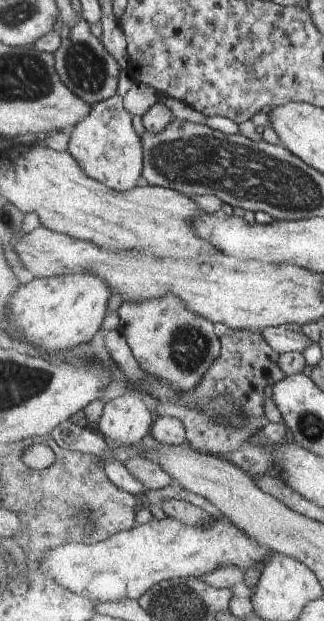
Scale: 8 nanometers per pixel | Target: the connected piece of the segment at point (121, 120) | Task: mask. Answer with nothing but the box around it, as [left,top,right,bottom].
[67,94,144,192]

